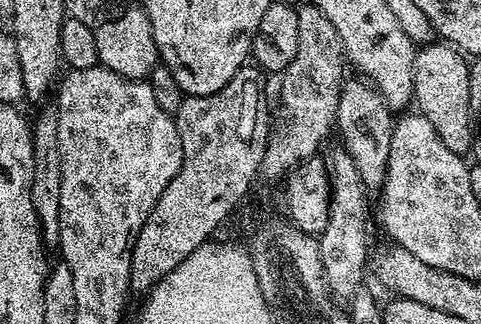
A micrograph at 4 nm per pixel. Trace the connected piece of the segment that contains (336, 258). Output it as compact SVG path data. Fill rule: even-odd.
M336 144L325 154L327 174L331 178L331 203L329 204L329 224L317 235L323 275L327 289L339 300L350 300L361 289L365 278L365 267L369 262L369 245L367 246L367 196L368 189L363 185L353 164L353 156L342 145Z

